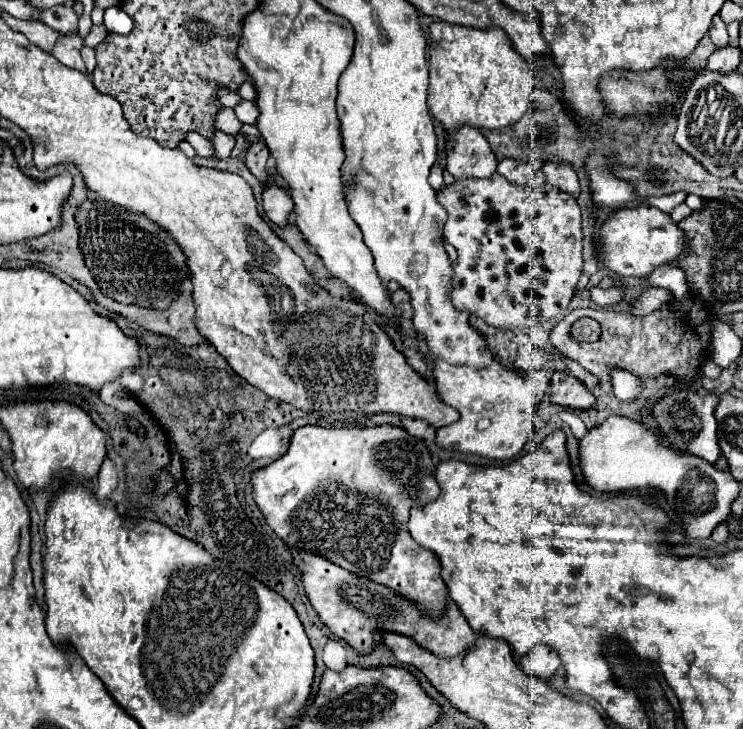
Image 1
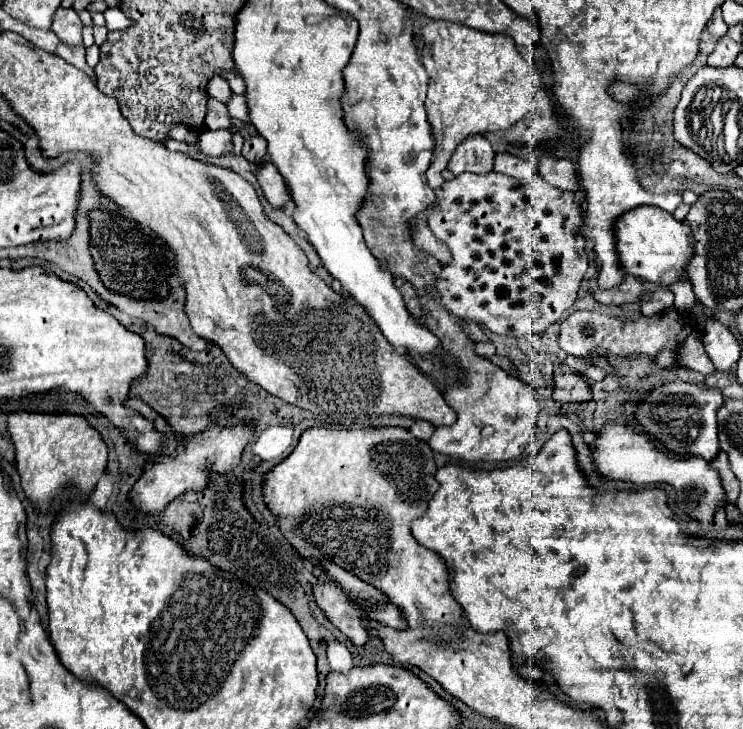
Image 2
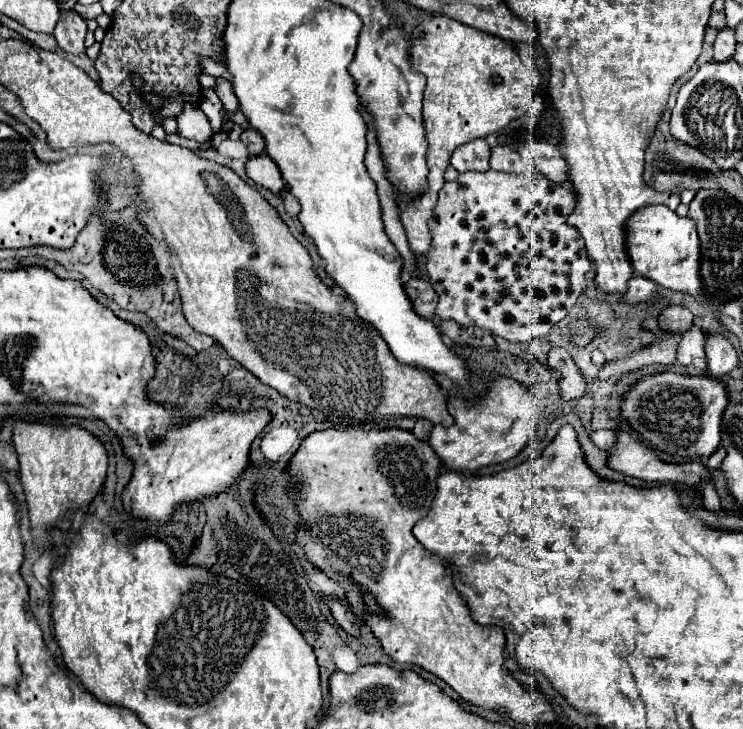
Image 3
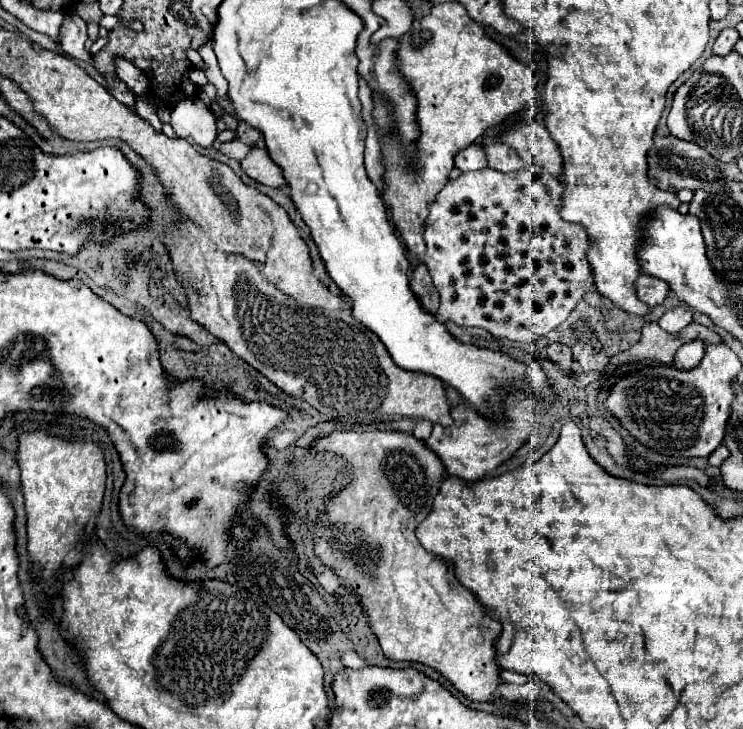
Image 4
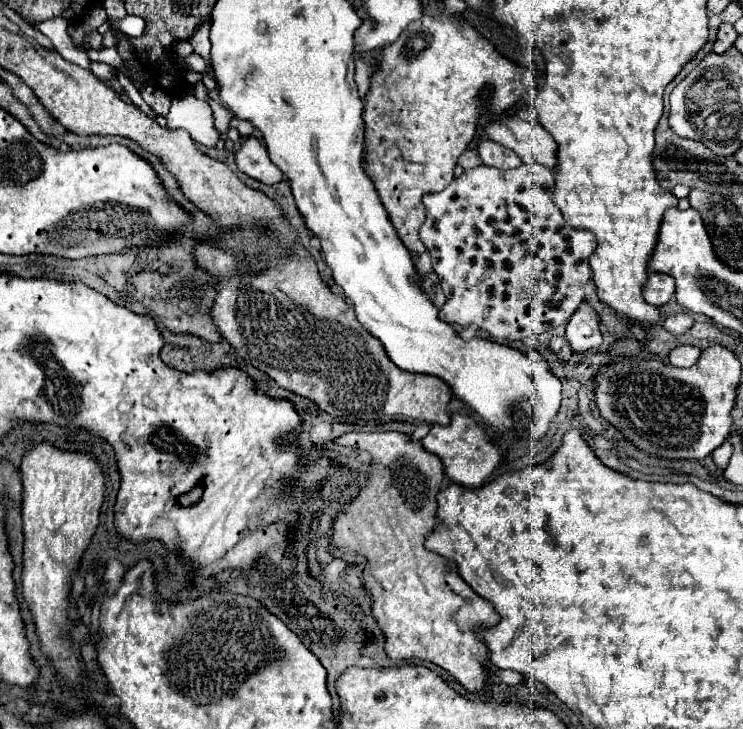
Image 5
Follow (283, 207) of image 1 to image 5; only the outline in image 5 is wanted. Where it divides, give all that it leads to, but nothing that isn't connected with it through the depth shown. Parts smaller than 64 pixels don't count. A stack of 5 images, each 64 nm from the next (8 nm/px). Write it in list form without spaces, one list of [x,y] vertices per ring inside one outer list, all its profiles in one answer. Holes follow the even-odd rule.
[[[246,138],[240,152],[236,154],[238,170],[252,176],[254,180],[260,180],[264,184],[278,184],[284,180],[284,174],[276,164],[272,164],[264,144],[260,144],[256,138]]]

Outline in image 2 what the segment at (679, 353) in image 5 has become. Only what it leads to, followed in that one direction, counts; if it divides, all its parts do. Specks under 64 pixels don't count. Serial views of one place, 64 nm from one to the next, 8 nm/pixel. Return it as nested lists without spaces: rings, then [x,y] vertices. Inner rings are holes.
[[[694,331],[689,334],[680,346],[680,356],[677,357],[678,364],[702,374],[714,374],[716,368],[710,362],[703,345],[703,332]]]

